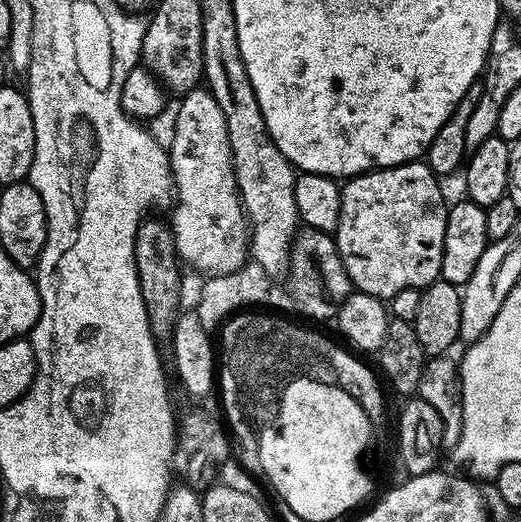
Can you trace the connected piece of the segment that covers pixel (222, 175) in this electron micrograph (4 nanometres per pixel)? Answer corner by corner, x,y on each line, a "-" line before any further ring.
196,87
186,92
182,96
183,101
177,109
175,117
175,127
173,129
173,137
171,145
169,144
169,164
172,166
174,190
175,190
175,206
172,208
169,219
170,227
173,229
173,235
176,237
176,251
178,258
185,264
189,263
199,271
207,272
208,276
224,276
239,272
249,257
249,250
251,247
251,229
248,224
244,207
240,199
240,191
237,185
237,177
234,175
233,154
231,153
230,139
227,137
227,123
226,117
223,115
222,109
219,108
219,103
215,101
210,92
203,87

